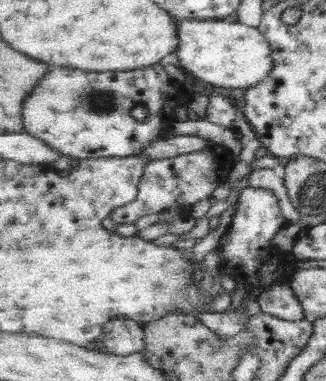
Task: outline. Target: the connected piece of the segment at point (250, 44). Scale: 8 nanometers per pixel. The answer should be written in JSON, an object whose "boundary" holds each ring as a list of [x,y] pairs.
{"boundary":[[[182,20],[179,22],[180,47],[177,50],[178,60],[185,73],[204,83],[217,88],[231,90],[256,86],[264,82],[274,71],[276,64],[273,58],[273,49],[264,33],[259,28],[253,28],[240,22],[227,22],[224,20]]]}

